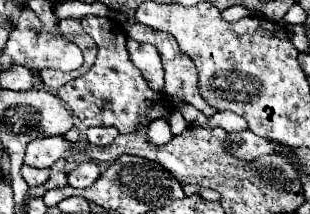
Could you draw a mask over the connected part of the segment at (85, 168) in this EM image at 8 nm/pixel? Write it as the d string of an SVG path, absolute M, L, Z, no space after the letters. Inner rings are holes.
M88 160L88 162L82 162L74 170L68 172L68 184L74 188L88 188L98 180L98 176L100 176L98 164Z

